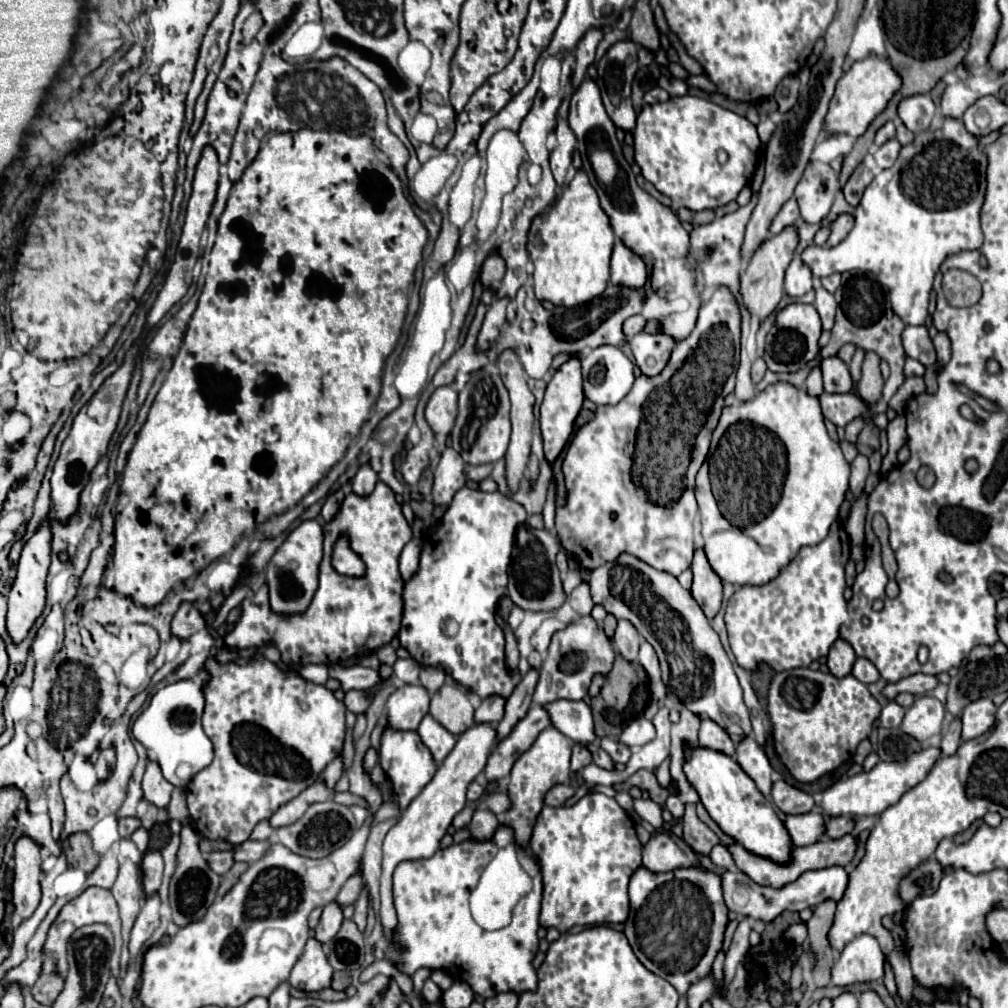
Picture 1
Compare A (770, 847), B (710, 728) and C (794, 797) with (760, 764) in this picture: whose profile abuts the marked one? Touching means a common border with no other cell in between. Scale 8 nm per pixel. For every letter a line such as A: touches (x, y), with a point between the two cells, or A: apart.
A: touches (751, 779)
B: touches (735, 749)
C: touches (771, 789)

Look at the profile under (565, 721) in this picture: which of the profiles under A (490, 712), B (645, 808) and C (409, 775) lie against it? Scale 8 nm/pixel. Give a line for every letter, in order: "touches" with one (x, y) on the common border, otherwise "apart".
A: apart
B: apart
C: apart

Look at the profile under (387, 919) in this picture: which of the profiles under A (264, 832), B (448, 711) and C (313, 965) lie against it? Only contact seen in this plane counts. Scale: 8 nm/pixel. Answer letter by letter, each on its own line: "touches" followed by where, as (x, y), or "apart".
A: apart
B: touches (466, 729)
C: apart

